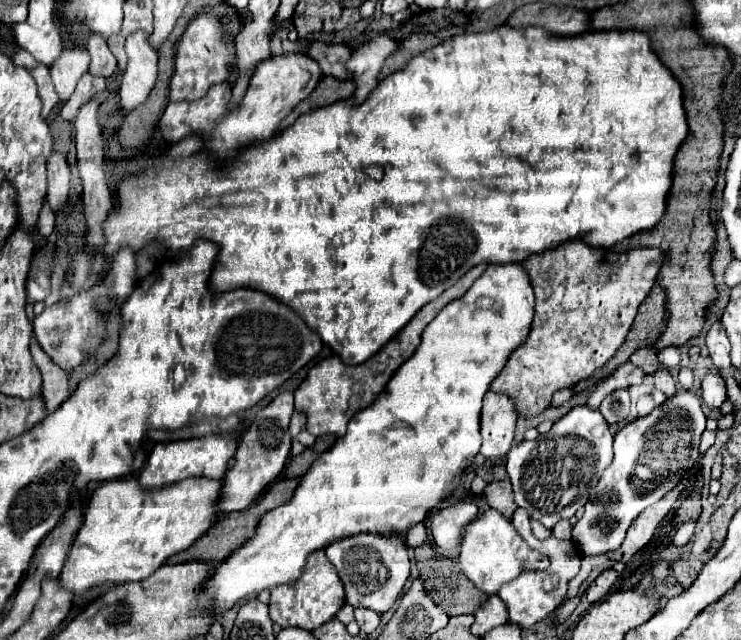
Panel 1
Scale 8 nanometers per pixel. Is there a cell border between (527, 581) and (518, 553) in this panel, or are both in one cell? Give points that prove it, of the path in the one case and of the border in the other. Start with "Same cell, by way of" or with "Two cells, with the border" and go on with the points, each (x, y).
Two cells, with the border (501, 588), (504, 584), (515, 580), (523, 571), (542, 571), (546, 570), (550, 565), (547, 556), (530, 548), (527, 541), (516, 532), (514, 526)

